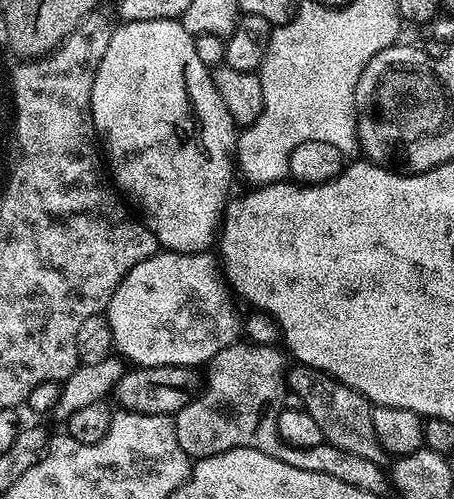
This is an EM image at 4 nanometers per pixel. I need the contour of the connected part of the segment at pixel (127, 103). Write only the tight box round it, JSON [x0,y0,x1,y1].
[90,18,238,254]

